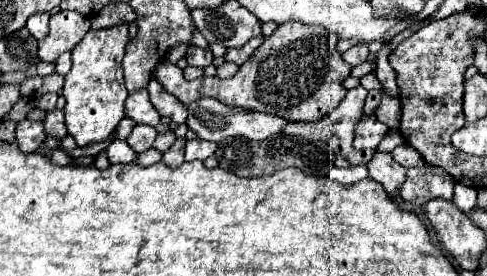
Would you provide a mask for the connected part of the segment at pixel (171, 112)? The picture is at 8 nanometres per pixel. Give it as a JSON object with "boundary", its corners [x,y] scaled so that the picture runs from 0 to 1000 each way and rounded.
{"boundary":[[[310,286],[310,293],[306,293],[302,330],[306,330],[306,351],[310,351],[314,388],[322,395],[322,409],[326,409],[331,424],[347,424],[347,431],[359,438],[363,453],[380,446],[380,431],[384,431],[384,409],[380,409],[384,388],[372,380],[351,337],[335,330],[335,315],[326,308],[322,286]]]}

